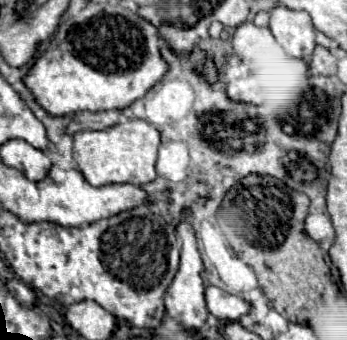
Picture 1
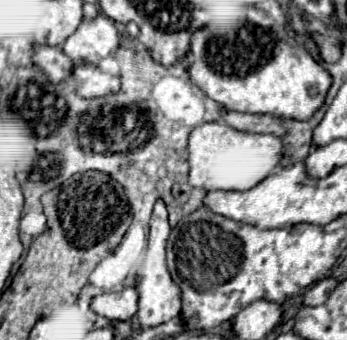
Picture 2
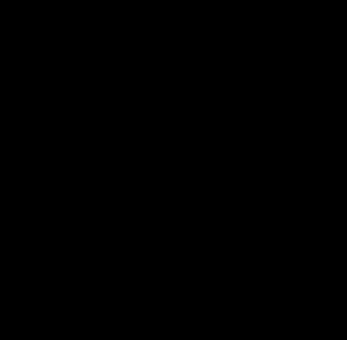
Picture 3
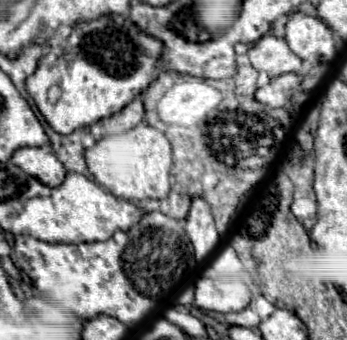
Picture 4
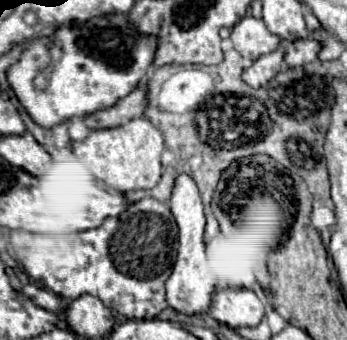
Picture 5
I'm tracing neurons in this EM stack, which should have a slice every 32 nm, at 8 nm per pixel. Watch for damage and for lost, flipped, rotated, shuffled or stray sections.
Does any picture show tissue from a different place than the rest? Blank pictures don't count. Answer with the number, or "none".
none

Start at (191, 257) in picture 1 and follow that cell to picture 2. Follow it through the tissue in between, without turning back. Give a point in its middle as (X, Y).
(158, 300)

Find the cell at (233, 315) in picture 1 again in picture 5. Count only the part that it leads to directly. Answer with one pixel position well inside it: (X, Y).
(239, 310)

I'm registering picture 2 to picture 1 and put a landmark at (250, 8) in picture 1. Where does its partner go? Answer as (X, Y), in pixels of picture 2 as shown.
(100, 2)

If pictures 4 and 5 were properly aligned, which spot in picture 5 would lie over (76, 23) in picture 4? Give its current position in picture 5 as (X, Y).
(69, 16)

